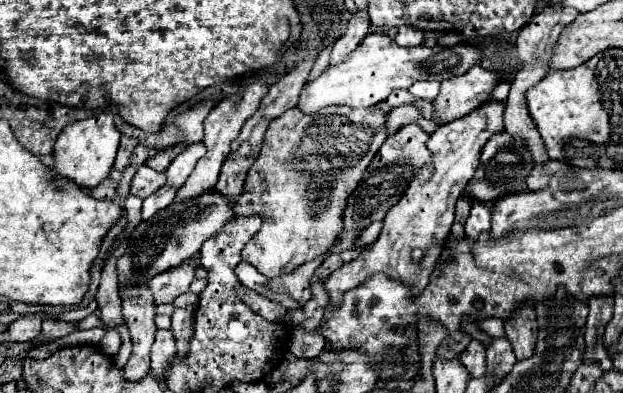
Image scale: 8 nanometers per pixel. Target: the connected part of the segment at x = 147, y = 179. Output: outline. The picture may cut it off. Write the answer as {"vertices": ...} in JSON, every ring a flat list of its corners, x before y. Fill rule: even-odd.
{"vertices":[[138,167,130,185,130,193,140,199,146,199,152,193,156,193,164,185,164,181,166,181,164,171,156,171,152,167]]}

